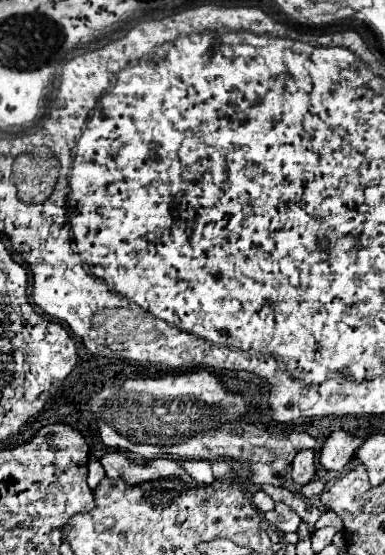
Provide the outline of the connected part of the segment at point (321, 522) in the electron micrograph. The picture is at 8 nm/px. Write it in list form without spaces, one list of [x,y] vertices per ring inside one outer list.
[[[329,510],[321,514],[321,518],[317,520],[317,524],[315,524],[315,526],[317,526],[317,528],[323,528],[323,526],[333,526],[333,528],[337,528],[337,530],[343,530],[343,522],[337,518],[337,514],[331,514]]]

